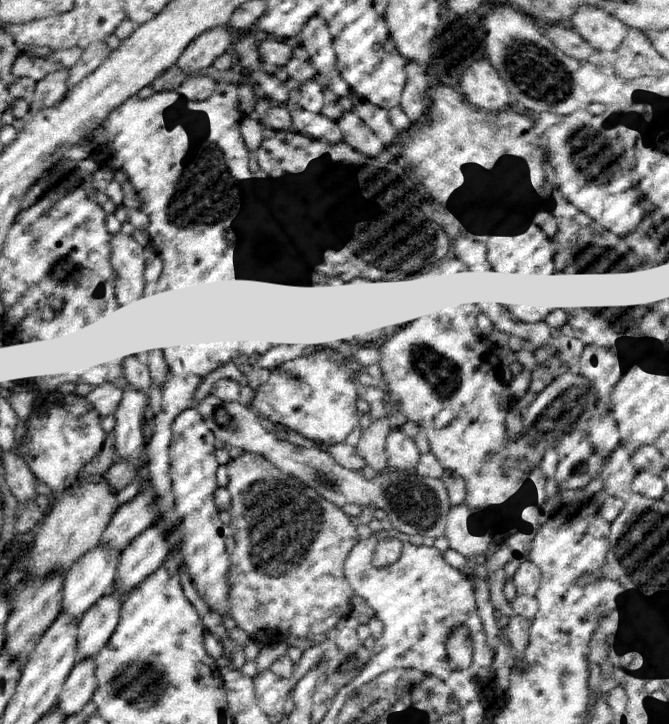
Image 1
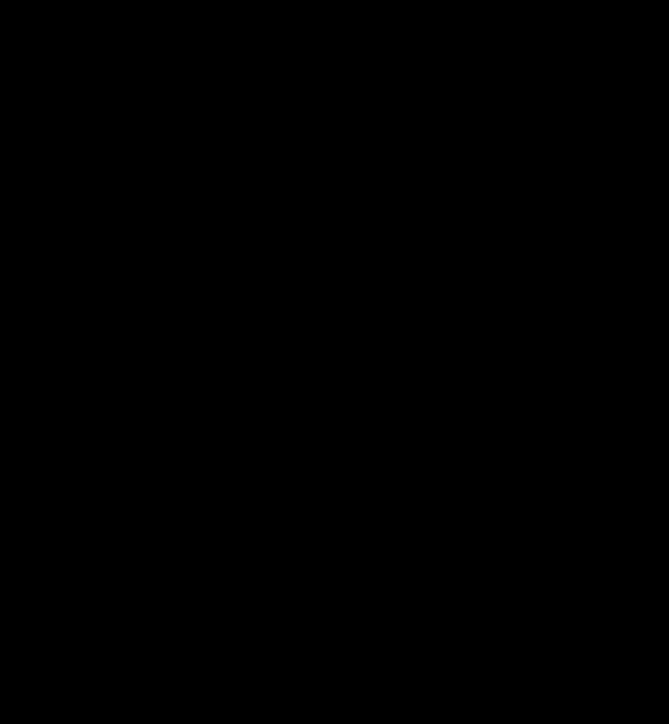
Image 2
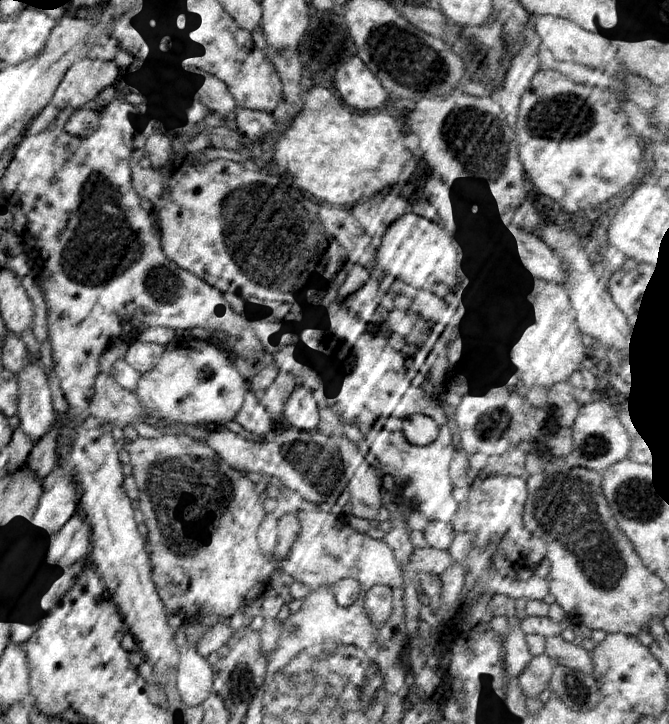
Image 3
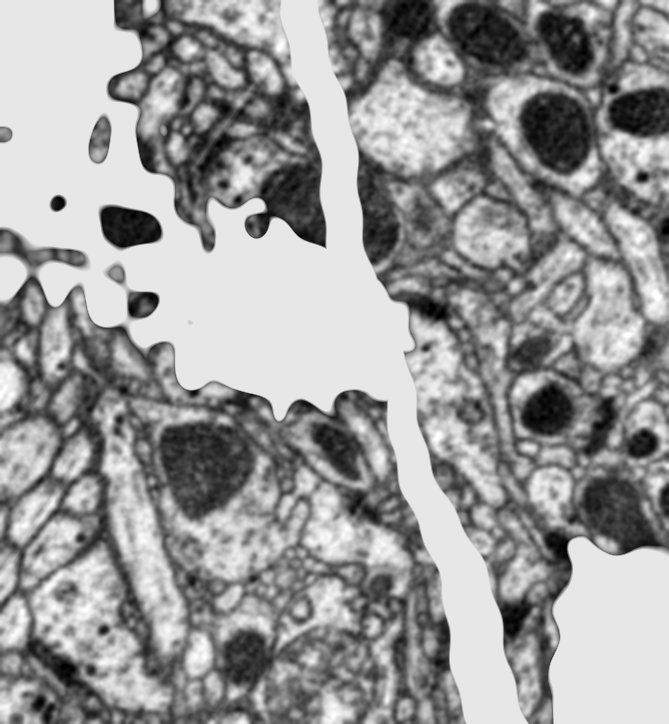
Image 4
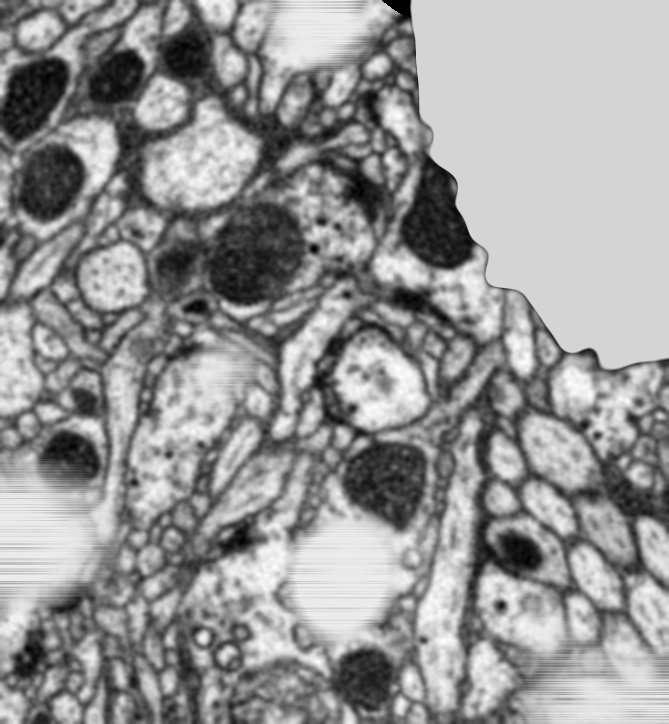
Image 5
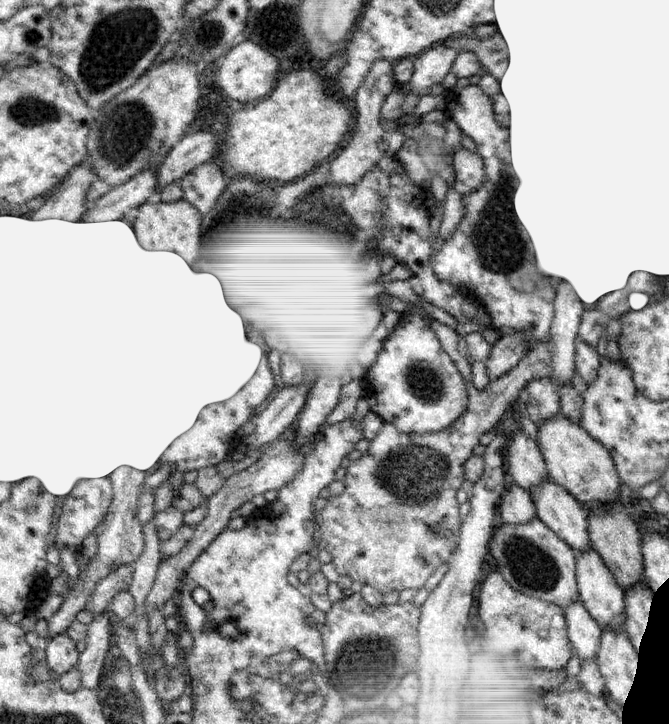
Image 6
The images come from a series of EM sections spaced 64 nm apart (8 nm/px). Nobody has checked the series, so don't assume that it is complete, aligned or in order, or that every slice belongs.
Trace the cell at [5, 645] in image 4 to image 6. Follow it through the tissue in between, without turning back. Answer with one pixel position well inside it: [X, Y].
[584, 634]

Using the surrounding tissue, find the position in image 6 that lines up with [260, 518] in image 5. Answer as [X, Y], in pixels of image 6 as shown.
[280, 497]

